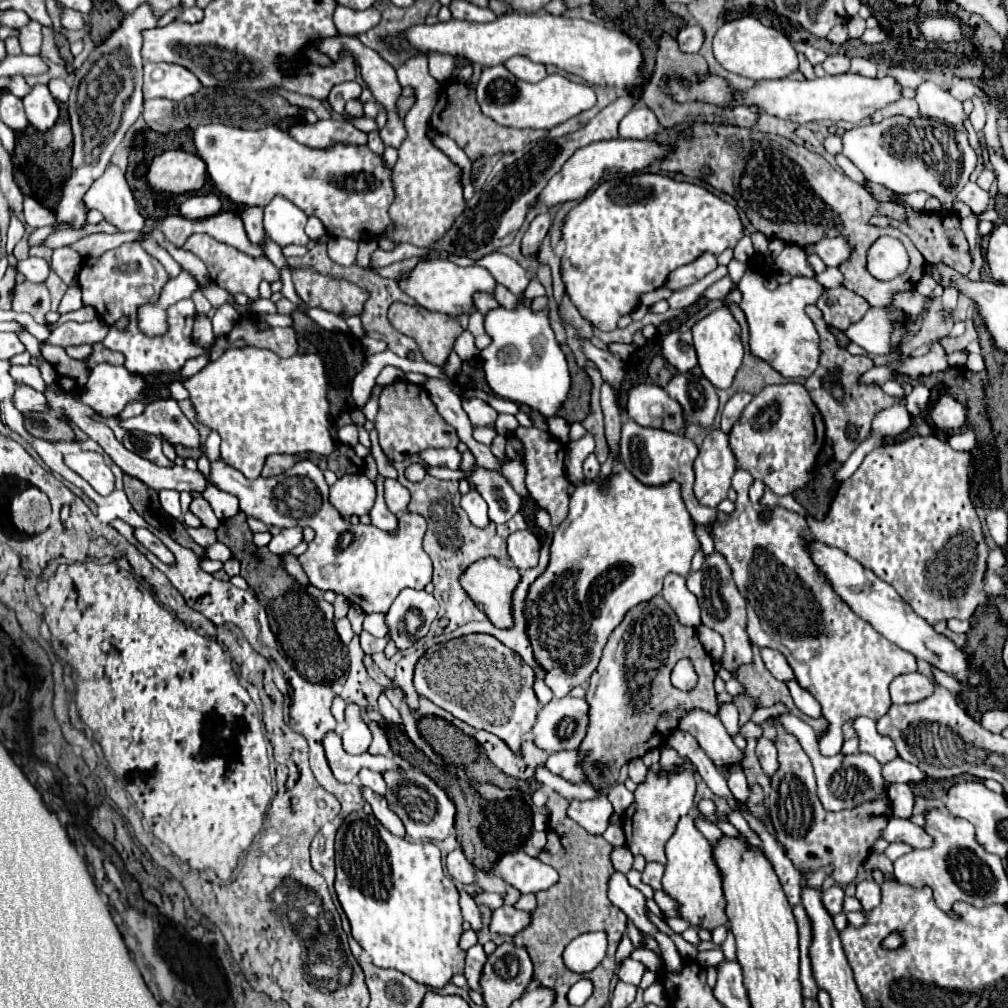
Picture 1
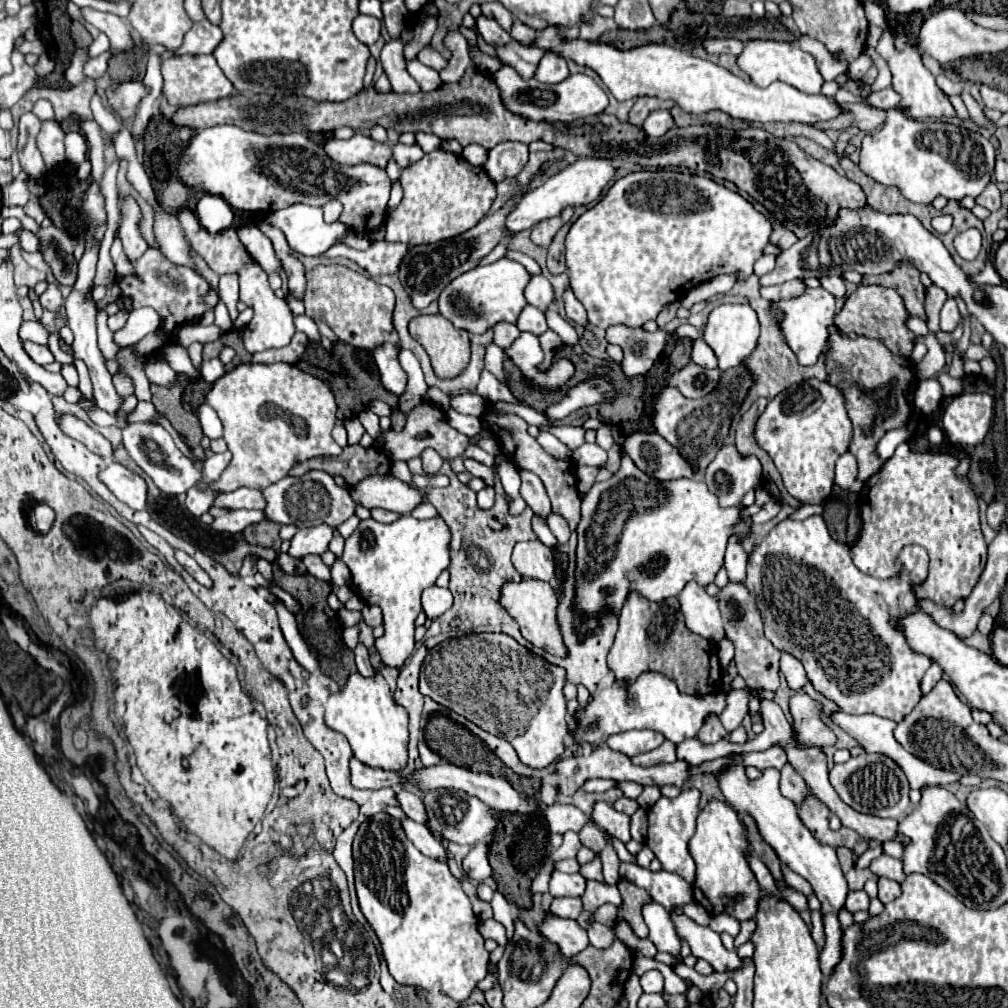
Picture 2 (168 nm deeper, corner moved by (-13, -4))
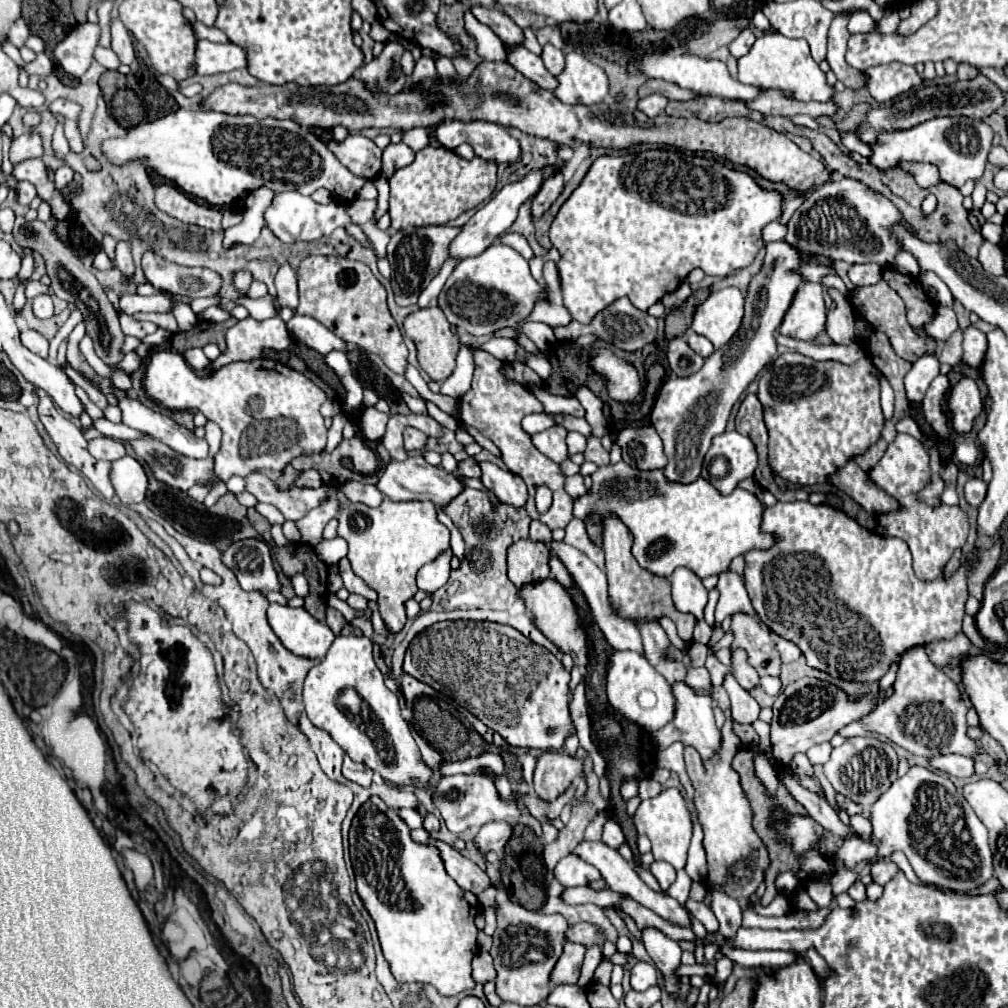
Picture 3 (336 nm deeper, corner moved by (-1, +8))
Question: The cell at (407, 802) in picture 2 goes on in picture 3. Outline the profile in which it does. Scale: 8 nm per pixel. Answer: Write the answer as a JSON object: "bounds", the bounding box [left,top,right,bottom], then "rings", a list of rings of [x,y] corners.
{"bounds":[417,804,439,832],"rings":[[[419,804],[419,808],[417,808],[417,812],[419,812],[419,814],[423,814],[423,828],[425,828],[425,830],[429,830],[429,832],[439,830],[439,820],[437,820],[431,812],[427,812],[421,804]]]}

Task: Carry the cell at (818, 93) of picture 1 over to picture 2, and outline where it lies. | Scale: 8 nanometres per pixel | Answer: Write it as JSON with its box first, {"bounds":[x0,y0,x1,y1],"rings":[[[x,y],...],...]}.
{"bounds":[535,26,843,124],"rings":[[[549,26],[543,32],[539,32],[535,46],[557,52],[567,60],[575,60],[581,66],[593,68],[617,100],[631,100],[637,96],[657,96],[665,100],[675,100],[685,112],[691,114],[721,110],[731,118],[739,118],[747,122],[781,120],[781,122],[815,124],[815,122],[831,120],[843,112],[833,98],[827,98],[823,94],[809,96],[785,82],[773,82],[767,88],[757,88],[753,82],[747,82],[731,74],[719,64],[713,64],[697,56],[689,56],[687,52],[667,44],[647,44],[635,50],[621,52],[615,46],[607,46],[601,42],[587,42],[579,38],[565,40],[561,28]]]}

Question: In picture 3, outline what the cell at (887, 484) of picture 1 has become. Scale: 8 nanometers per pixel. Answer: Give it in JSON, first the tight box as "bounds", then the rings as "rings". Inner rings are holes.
{"bounds":[867,434,969,580],"rings":[[[897,434],[897,438],[885,450],[883,458],[867,474],[883,492],[897,498],[899,502],[899,510],[877,516],[877,526],[873,528],[873,532],[883,536],[897,536],[909,544],[917,578],[921,580],[939,578],[953,552],[965,546],[969,534],[969,518],[967,512],[961,510],[959,506],[947,506],[943,502],[929,506],[919,498],[919,492],[925,486],[929,486],[931,480],[929,456],[921,442],[909,434]],[[879,528],[885,528],[885,532],[879,532]]]}

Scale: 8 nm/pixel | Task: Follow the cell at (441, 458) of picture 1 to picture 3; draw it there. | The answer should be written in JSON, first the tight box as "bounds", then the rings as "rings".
{"bounds":[479,462,527,506],"rings":[[[479,462],[479,464],[481,464],[483,486],[491,490],[501,502],[513,506],[523,506],[527,502],[527,486],[517,474],[501,470],[491,462]]]}

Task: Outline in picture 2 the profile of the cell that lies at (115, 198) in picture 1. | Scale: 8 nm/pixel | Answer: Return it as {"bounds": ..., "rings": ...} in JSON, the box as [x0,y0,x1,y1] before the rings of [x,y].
{"bounds":[119,198,149,262],"rings":[[[133,198],[125,200],[125,204],[121,206],[121,228],[119,228],[119,236],[121,236],[121,242],[123,242],[123,250],[127,254],[127,258],[133,262],[137,258],[141,258],[145,254],[145,250],[149,248],[145,244],[145,240],[141,238],[141,232],[139,232],[139,218],[141,218],[141,212],[135,204]]]}

